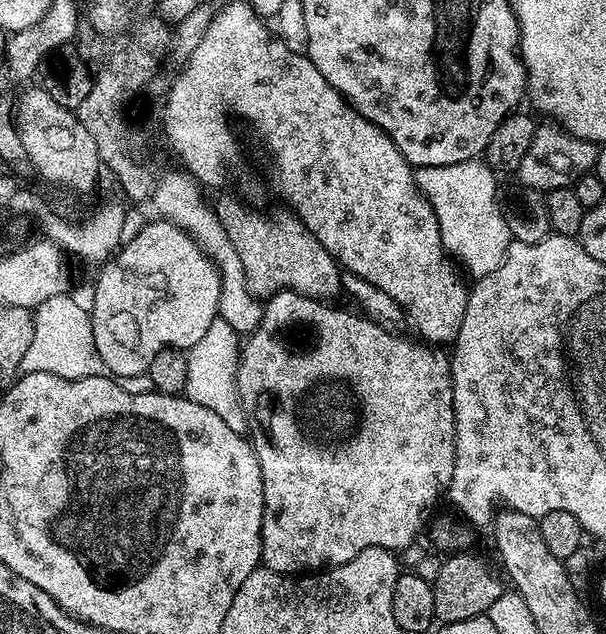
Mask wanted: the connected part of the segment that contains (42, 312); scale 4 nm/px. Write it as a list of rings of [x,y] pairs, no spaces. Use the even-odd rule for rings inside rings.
[[[68,294],[50,296],[43,304],[35,307],[34,329],[24,348],[21,371],[26,374],[50,372],[63,378],[94,378],[108,374],[102,356],[98,356],[92,335],[91,313],[78,304]]]

